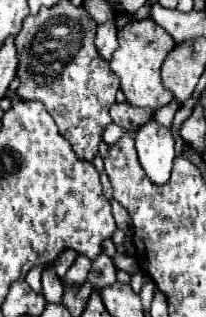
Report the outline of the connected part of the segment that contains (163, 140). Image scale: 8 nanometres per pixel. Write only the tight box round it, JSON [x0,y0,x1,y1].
[135,120,175,184]

